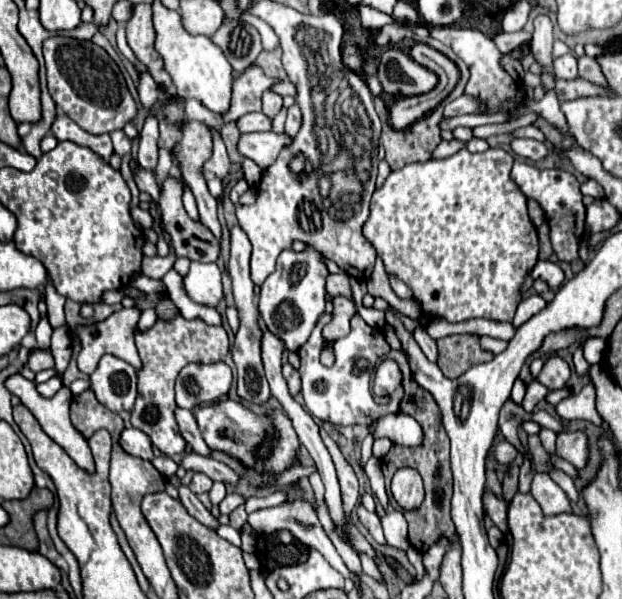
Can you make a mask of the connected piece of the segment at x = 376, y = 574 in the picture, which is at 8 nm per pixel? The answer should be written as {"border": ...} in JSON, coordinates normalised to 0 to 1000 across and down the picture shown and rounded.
{"border":[[[577,925],[577,932],[580,932],[580,942],[584,942],[584,955],[587,958],[593,958],[593,962],[600,962],[603,968],[609,968],[609,972],[616,972],[616,958],[613,958],[613,952],[609,952],[609,945],[603,942],[603,935],[596,932],[596,928],[590,928],[590,925]]]}

